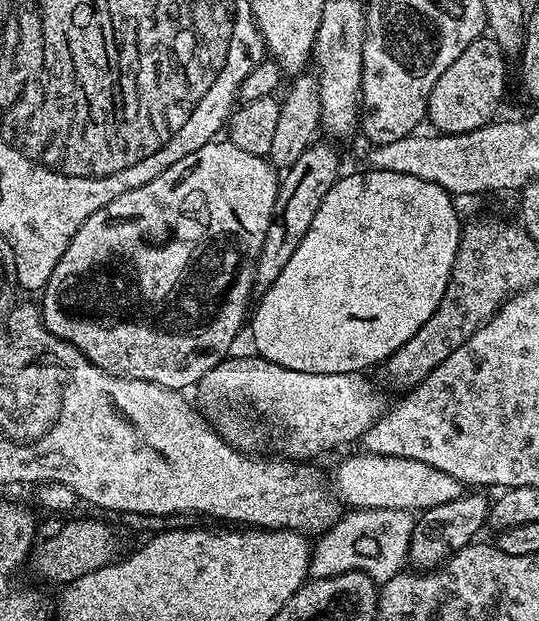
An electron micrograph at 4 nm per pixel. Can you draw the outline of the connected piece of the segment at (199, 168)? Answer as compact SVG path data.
M215 140L196 148L196 152L184 156L184 160L176 160L172 168L164 168L164 172L148 180L148 184L140 184L140 188L132 188L116 196L116 200L92 212L92 216L88 216L88 220L80 224L64 256L60 256L60 264L56 264L54 275L47 280L41 291L40 317L48 332L75 346L88 361L104 368L104 372L109 374L121 378L148 380L169 390L185 391L186 386L197 387L204 375L212 368L216 368L216 364L223 362L233 351L230 349L233 348L234 341L242 330L242 324L245 320L247 323L248 311L251 309L250 290L255 289L256 260L260 256L260 248L264 248L264 238L268 236L268 224L274 218L279 185L279 171L263 155L244 152L244 148L236 148L236 144L228 140L222 142Z

